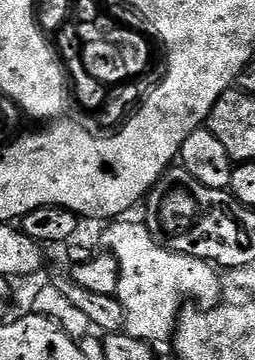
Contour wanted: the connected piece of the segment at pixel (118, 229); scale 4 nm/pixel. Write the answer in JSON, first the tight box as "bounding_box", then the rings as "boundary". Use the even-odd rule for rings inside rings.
{"bounding_box":[107,220,220,344],"boundary":[[[115,220],[108,225],[111,227],[107,230],[107,242],[119,265],[117,297],[127,316],[125,330],[134,338],[160,344],[174,335],[179,311],[188,300],[194,300],[203,308],[210,308],[220,301],[220,271],[200,258],[168,250],[142,221],[123,221],[127,220]]]}

